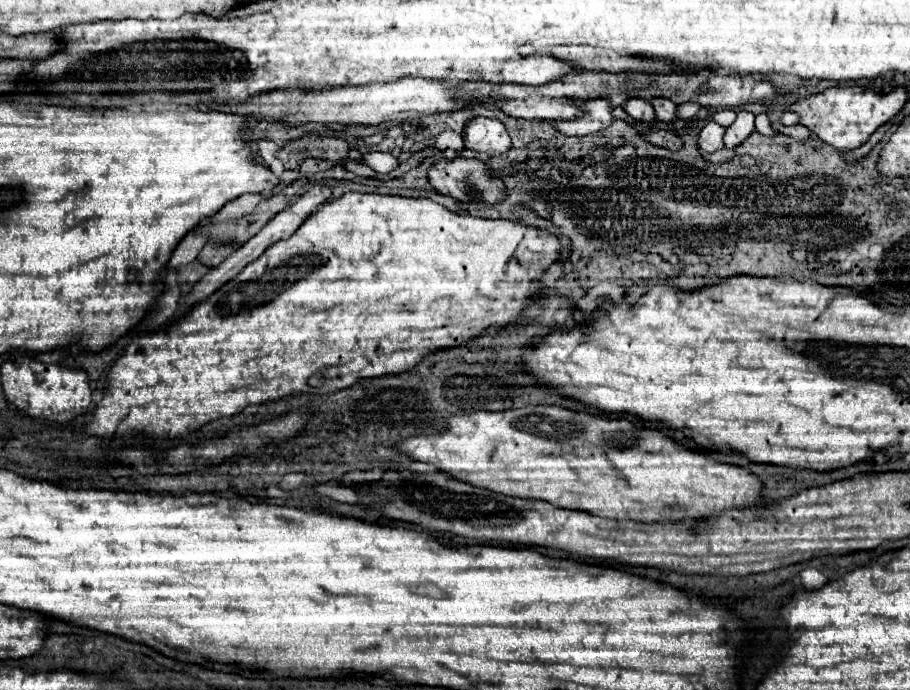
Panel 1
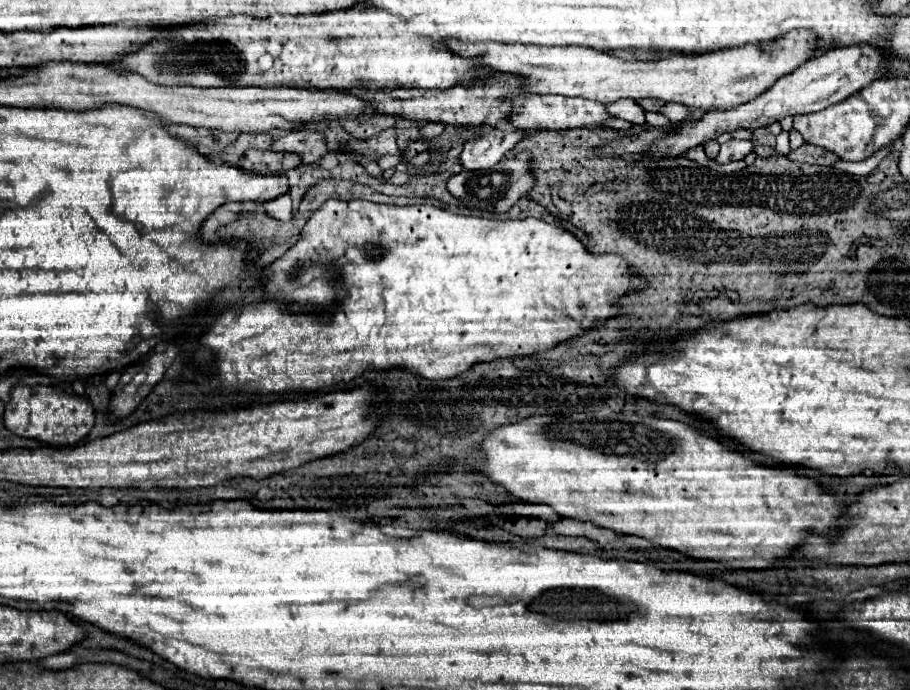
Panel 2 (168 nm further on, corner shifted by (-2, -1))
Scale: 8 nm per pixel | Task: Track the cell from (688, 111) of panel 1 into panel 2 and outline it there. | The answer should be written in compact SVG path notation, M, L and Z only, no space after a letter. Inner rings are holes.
M667 103L663 109L659 109L659 113L663 113L665 117L669 117L669 121L671 123L681 123L681 121L685 121L685 117L687 117L687 113L689 113L689 109L685 107L685 105L679 105L679 103Z

